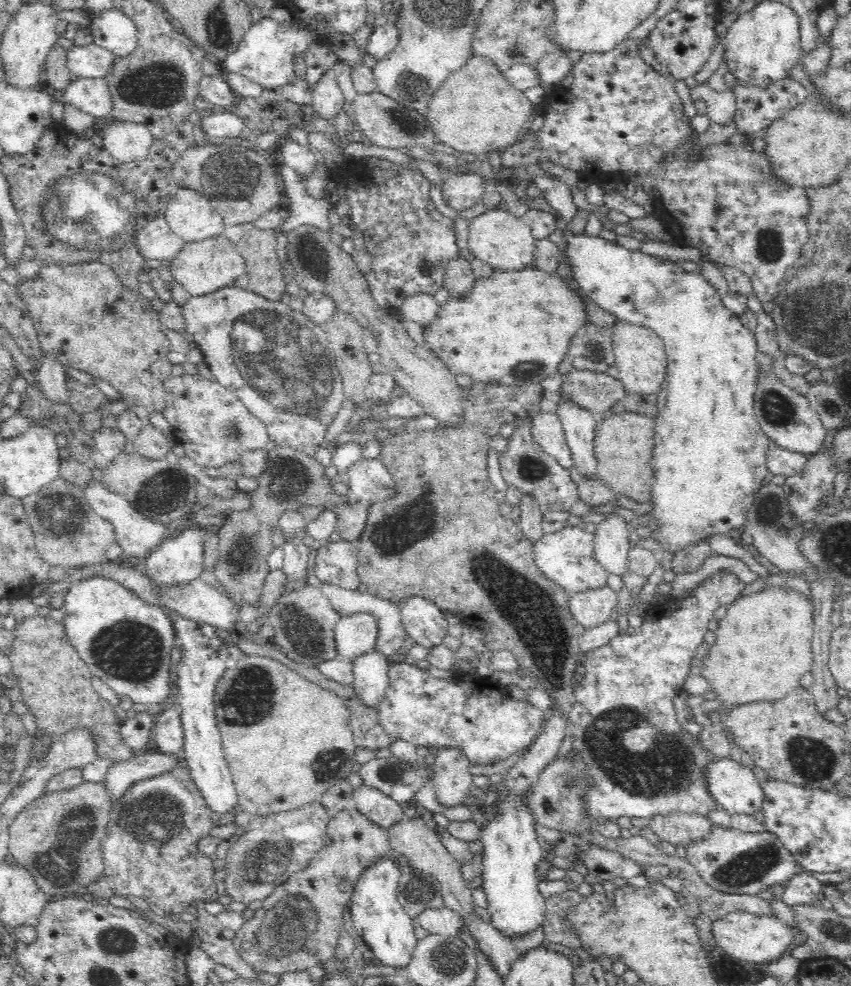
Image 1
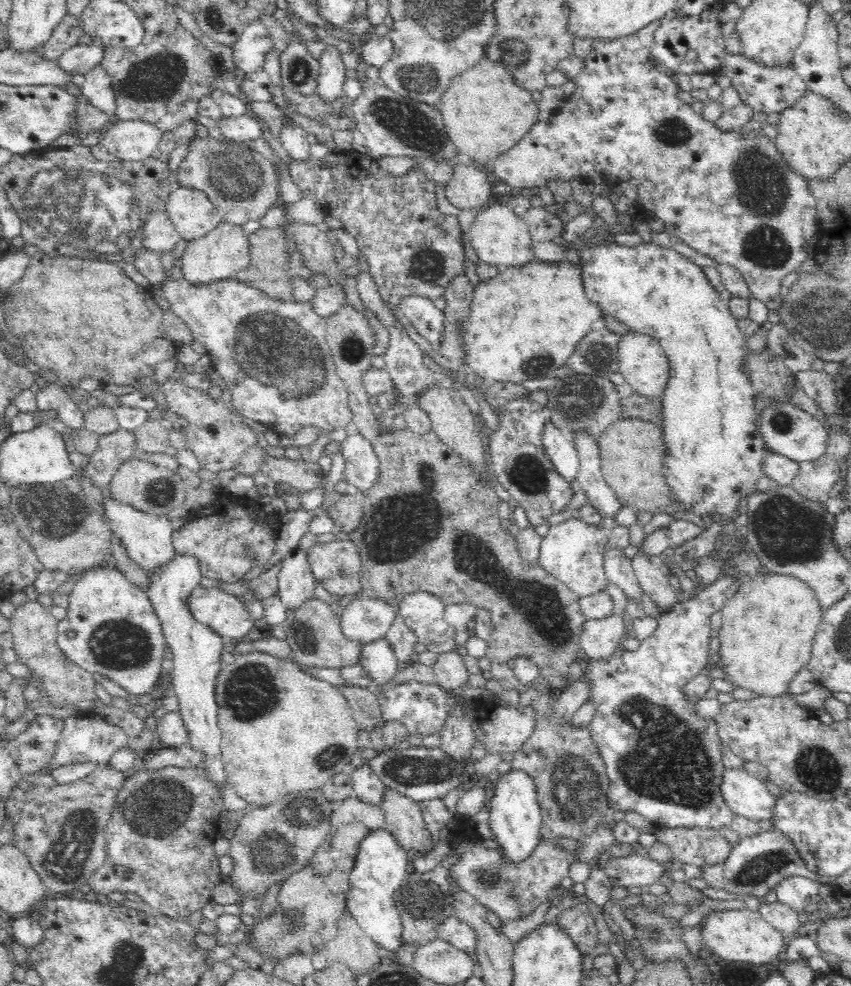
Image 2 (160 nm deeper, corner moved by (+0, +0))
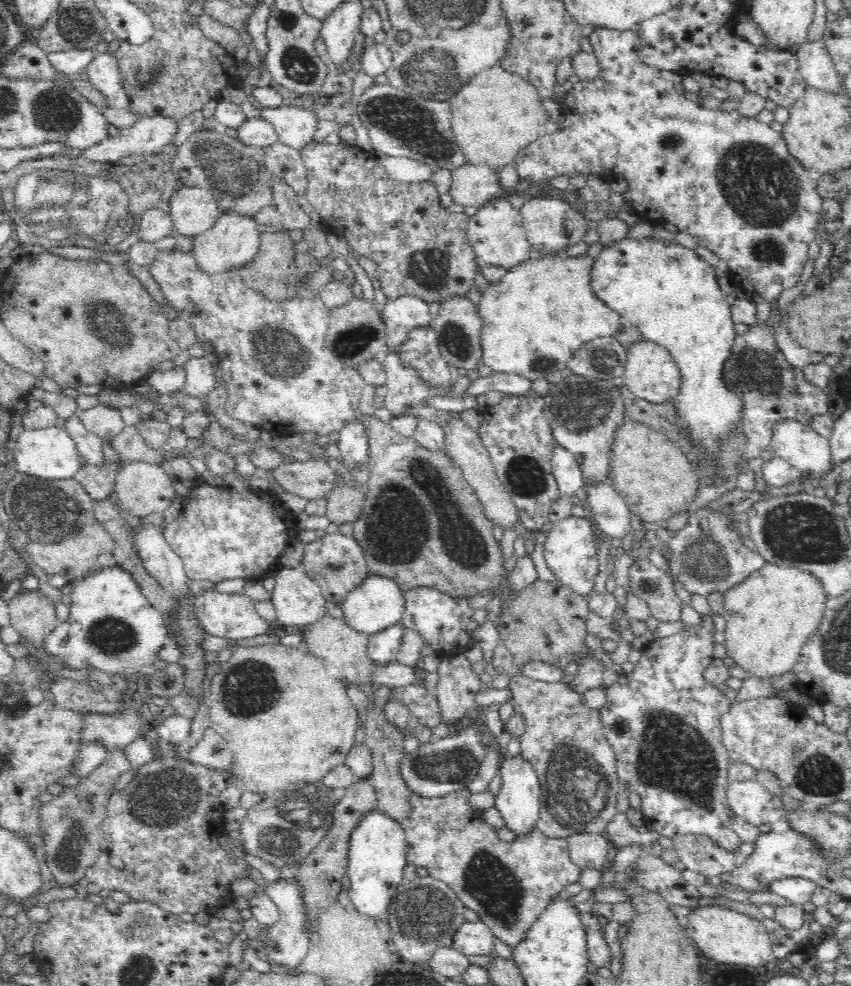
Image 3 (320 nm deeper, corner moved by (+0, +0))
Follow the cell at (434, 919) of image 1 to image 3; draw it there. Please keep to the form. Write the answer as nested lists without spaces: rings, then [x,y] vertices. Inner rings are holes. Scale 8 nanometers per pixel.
[[[466,921],[452,936],[451,947],[467,957],[489,955],[494,952],[495,939],[496,937],[486,924],[481,921]]]

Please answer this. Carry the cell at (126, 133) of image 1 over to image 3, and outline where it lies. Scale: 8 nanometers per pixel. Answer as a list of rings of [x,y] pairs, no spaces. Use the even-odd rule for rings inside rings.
[[[156,116],[138,119],[128,128],[112,130],[105,139],[81,154],[92,161],[116,163],[124,156],[150,156],[173,142],[177,125],[174,119]]]

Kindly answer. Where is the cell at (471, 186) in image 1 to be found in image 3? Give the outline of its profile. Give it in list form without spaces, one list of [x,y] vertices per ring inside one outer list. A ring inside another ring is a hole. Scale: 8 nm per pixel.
[[[467,162],[466,166],[459,166],[451,173],[452,184],[448,193],[454,205],[480,208],[492,199],[503,196],[497,170],[491,166]]]

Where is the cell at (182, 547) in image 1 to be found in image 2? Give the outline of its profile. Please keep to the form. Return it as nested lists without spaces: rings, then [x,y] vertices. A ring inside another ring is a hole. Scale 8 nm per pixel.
[[[174,553],[168,562],[156,567],[148,577],[145,594],[153,604],[162,623],[167,646],[172,649],[174,668],[170,674],[171,693],[179,700],[179,712],[188,731],[188,744],[201,754],[201,764],[208,781],[222,792],[228,784],[228,774],[222,756],[222,731],[218,724],[216,680],[220,674],[224,642],[227,639],[216,634],[209,626],[194,620],[187,601],[192,590],[200,584],[202,567],[195,554]]]

